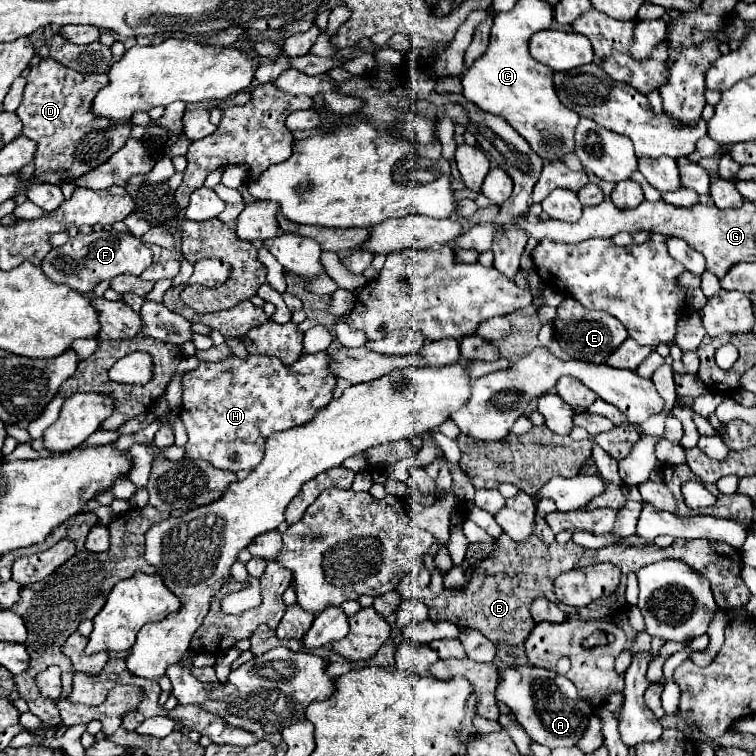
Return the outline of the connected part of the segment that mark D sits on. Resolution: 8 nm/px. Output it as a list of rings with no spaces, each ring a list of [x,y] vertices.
[[[45,58],[39,66],[31,68],[17,116],[23,122],[23,134],[37,142],[37,174],[47,170],[71,170],[71,174],[85,174],[125,146],[131,134],[131,122],[119,124],[91,112],[93,98],[107,84],[107,74],[79,74],[51,58]]]

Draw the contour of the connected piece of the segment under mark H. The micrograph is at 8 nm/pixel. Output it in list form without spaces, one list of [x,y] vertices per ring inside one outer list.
[[[325,350],[317,354],[301,354],[301,358],[291,366],[285,366],[279,358],[271,356],[249,356],[247,360],[233,356],[221,362],[201,362],[197,370],[183,376],[181,420],[189,434],[189,442],[185,446],[187,458],[201,458],[211,462],[215,468],[231,472],[253,470],[263,460],[265,440],[273,432],[303,426],[311,422],[319,410],[327,408],[333,388],[337,386],[337,378],[331,372],[329,362],[331,356]]]

